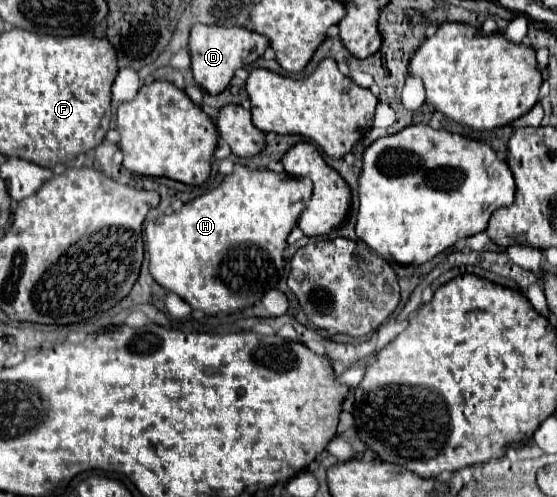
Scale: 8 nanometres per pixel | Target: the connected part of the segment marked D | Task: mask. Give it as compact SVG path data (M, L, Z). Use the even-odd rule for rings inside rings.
M203 23L193 25L189 37L193 77L199 87L203 87L211 95L217 95L229 85L235 69L257 61L267 51L267 47L269 47L269 39L265 35L257 31L249 31L245 27L217 27Z

